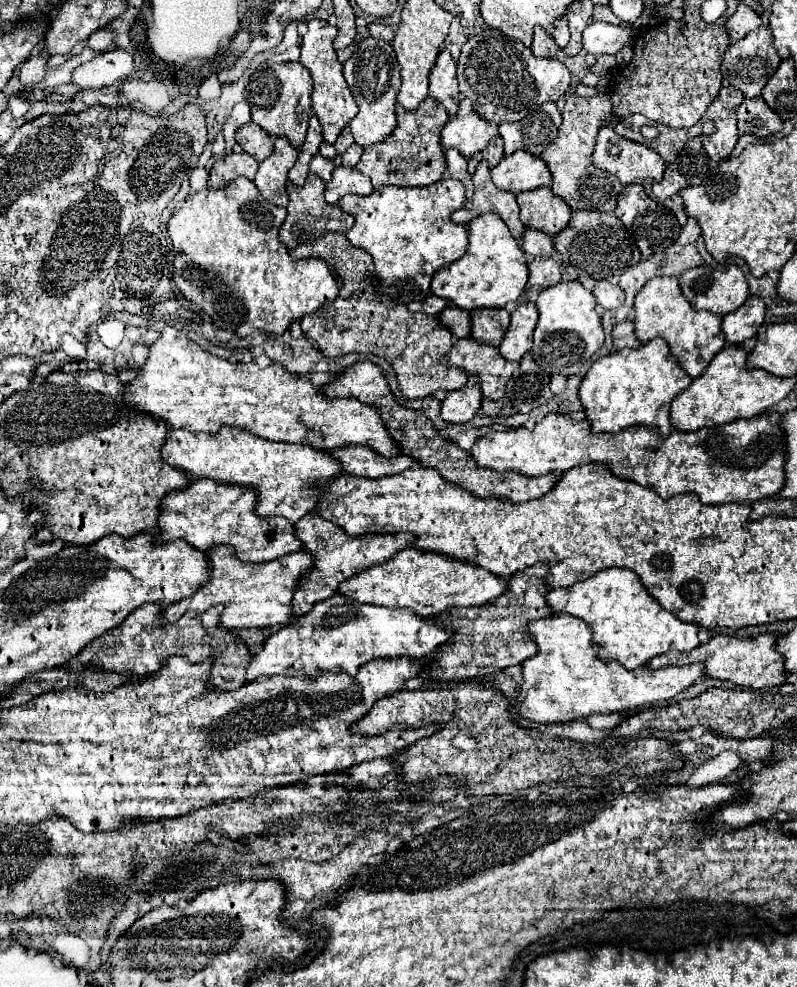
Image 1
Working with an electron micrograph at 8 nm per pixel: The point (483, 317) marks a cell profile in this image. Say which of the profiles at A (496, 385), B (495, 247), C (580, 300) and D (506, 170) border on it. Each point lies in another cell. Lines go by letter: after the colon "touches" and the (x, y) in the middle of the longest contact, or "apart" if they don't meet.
A: touches (483, 342)
B: touches (490, 307)
C: apart
D: apart

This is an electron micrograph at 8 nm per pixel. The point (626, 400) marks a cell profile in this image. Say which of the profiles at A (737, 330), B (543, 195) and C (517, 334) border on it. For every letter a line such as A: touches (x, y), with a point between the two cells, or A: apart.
A: apart
B: apart
C: apart

